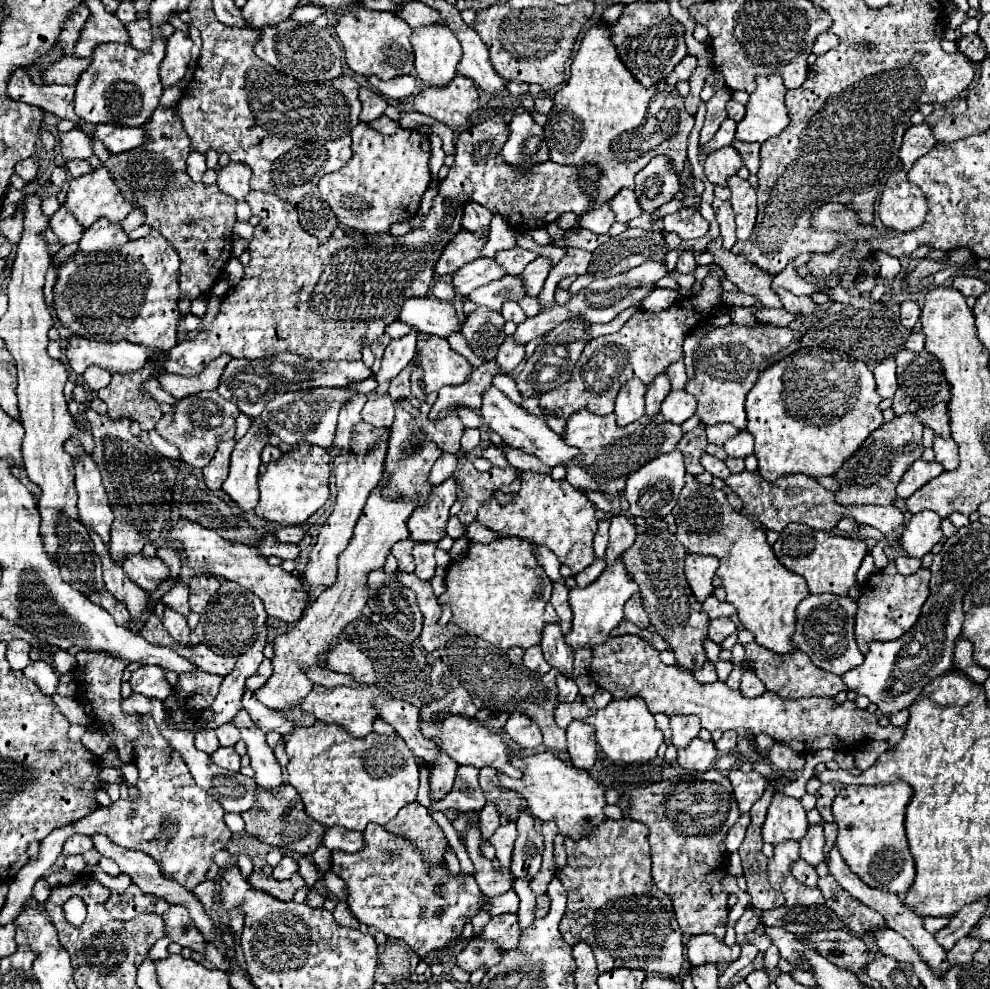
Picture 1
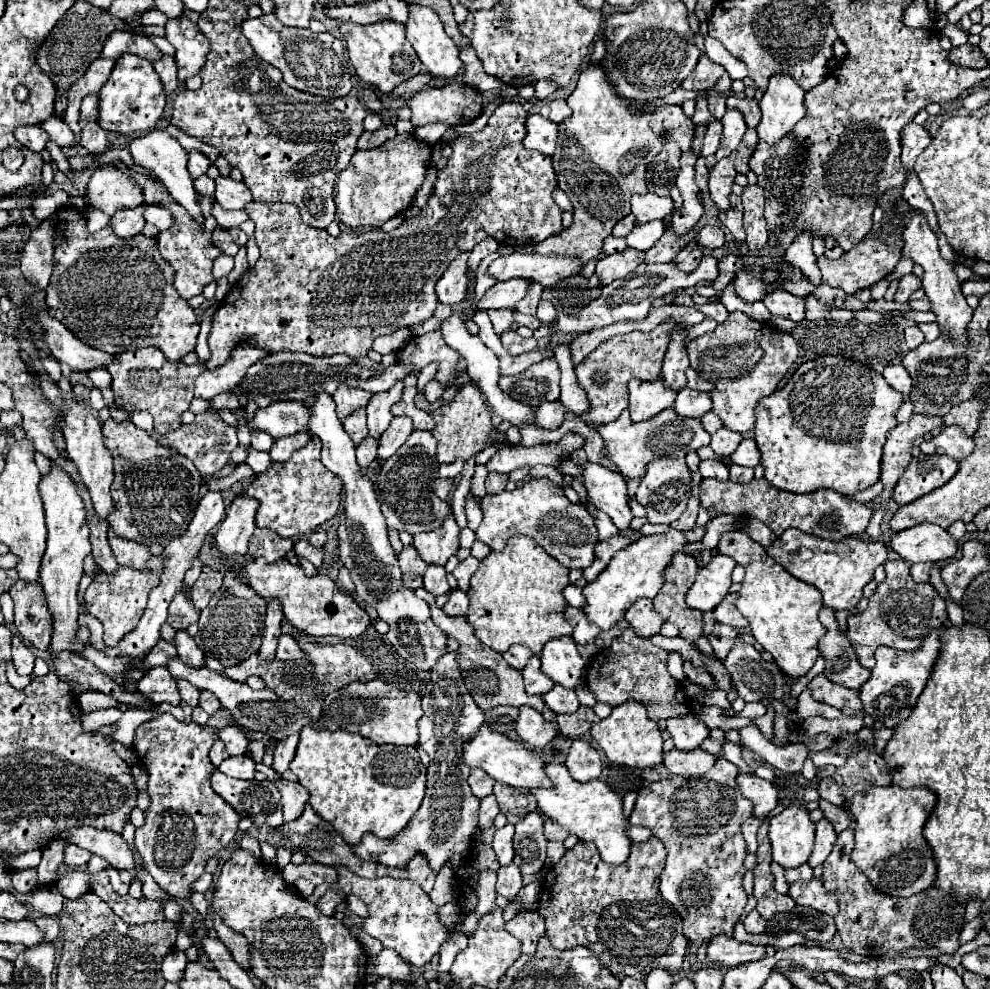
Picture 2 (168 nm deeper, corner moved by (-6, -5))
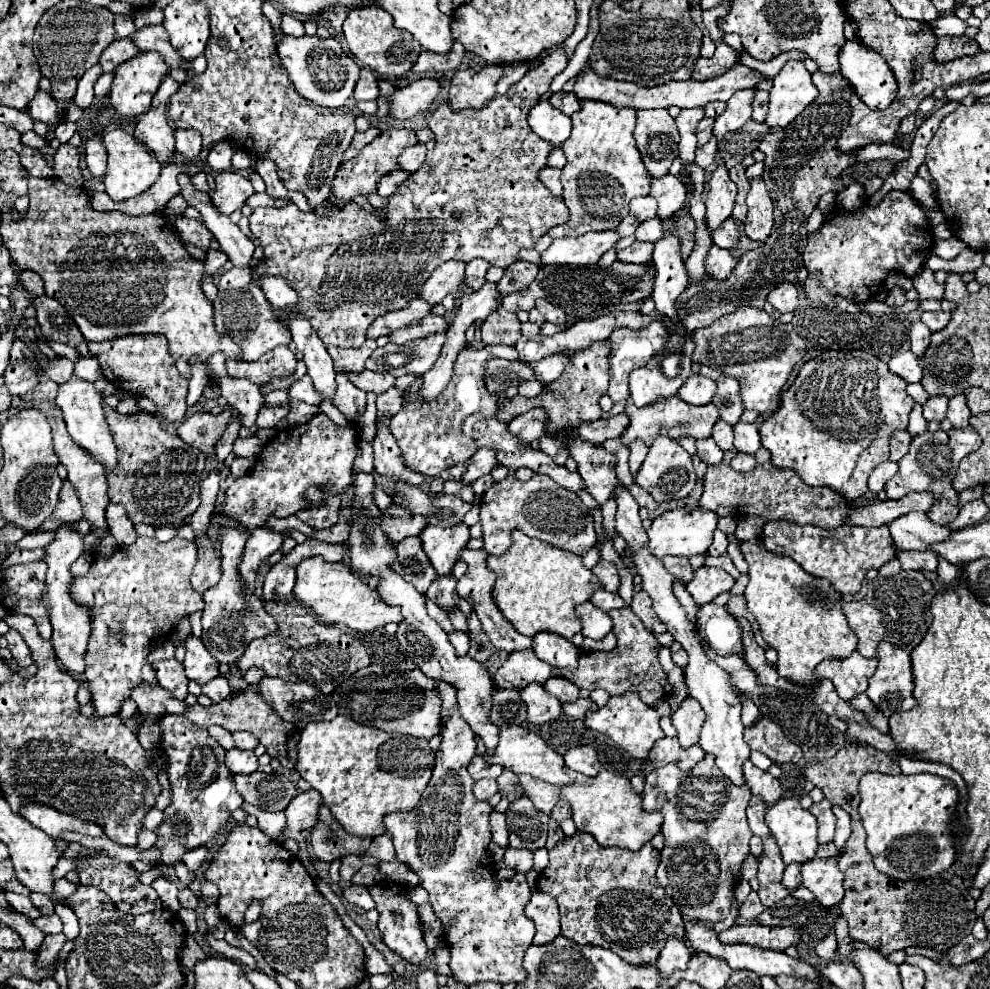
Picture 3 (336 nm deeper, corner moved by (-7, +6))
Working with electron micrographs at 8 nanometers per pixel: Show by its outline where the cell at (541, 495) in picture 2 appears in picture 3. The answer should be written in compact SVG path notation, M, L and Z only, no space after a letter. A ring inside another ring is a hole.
M534 473L530 481L518 481L514 475L508 475L506 479L492 483L492 487L482 495L480 525L484 549L490 555L502 555L510 547L512 529L520 529L530 537L562 547L580 557L586 555L598 539L590 509L578 499L576 493L560 487L542 473Z

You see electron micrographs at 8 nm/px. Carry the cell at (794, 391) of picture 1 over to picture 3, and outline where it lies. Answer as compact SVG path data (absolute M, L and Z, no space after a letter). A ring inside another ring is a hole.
M838 313L836 323L830 323L828 333L840 341L838 349L826 349L818 357L806 361L794 383L782 391L780 407L760 425L762 445L772 453L772 463L780 469L794 469L806 485L824 485L840 491L848 501L862 497L868 491L870 473L890 457L888 439L894 429L908 425L914 399L906 393L906 381L888 369L892 355L904 349L904 335L910 331L906 313L890 313L870 317L866 313Z

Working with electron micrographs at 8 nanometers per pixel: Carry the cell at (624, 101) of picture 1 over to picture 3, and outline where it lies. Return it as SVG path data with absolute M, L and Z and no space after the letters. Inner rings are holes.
M582 101L582 109L572 115L572 133L562 143L566 165L560 179L564 187L564 203L570 209L570 219L568 223L556 225L548 231L552 239L614 229L628 215L630 199L646 197L650 193L652 177L638 153L634 125L634 109L620 109L600 101Z

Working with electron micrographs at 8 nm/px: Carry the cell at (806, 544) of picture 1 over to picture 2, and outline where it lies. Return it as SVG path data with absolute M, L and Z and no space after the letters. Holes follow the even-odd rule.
M785 530L769 548L769 556L779 562L795 578L815 586L823 594L823 604L833 610L853 610L861 596L863 586L873 580L873 572L887 560L887 546L881 540L861 540L857 536L841 540L825 540L809 536L801 530Z

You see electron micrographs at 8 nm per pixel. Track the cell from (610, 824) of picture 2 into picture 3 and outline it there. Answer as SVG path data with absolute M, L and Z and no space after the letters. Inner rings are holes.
M602 769L592 783L570 783L560 787L560 799L566 801L572 809L572 819L580 831L586 831L594 835L594 839L602 847L620 847L636 851L644 843L648 843L662 825L660 813L648 813L642 809L642 799L638 793L634 793L630 781L622 775L610 773Z

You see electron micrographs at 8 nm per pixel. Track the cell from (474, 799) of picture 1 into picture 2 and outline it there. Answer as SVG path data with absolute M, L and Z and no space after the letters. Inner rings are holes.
M473 768L467 782L469 782L469 786L471 786L471 792L473 792L477 798L489 796L489 794L493 792L493 784L495 784L495 780L493 780L487 772L483 772L481 768Z

